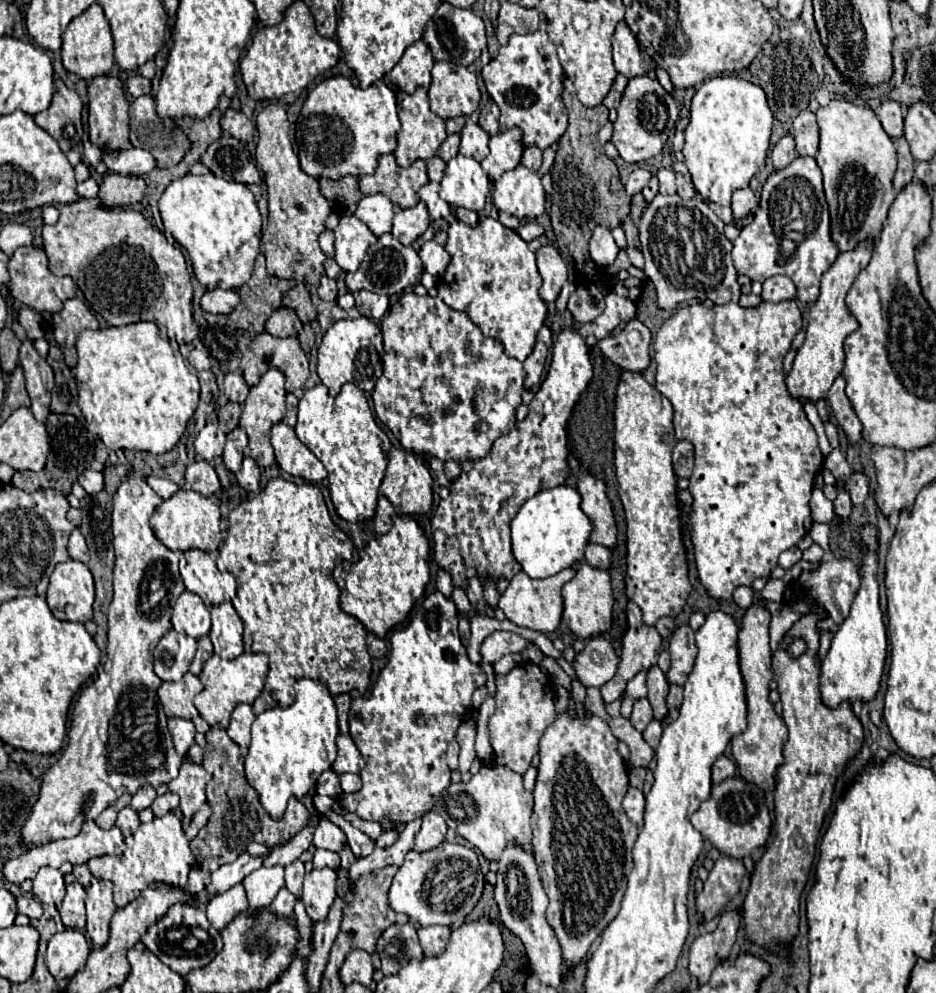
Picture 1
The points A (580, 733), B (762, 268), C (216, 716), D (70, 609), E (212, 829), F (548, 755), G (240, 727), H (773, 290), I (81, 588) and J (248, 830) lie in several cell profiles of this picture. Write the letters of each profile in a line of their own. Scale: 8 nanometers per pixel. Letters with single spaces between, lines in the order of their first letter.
A F
B
C
D I
E J
G
H

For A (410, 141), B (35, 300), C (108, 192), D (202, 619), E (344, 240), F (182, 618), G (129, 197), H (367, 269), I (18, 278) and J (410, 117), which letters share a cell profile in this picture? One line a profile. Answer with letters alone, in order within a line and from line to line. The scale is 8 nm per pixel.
A J
B I
C G
D F
E
H

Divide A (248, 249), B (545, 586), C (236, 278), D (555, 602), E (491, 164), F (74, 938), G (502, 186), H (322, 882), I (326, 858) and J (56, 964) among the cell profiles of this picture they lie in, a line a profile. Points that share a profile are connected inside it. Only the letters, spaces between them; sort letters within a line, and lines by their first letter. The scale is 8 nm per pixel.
A C
B D
E
F J
G
H
I

